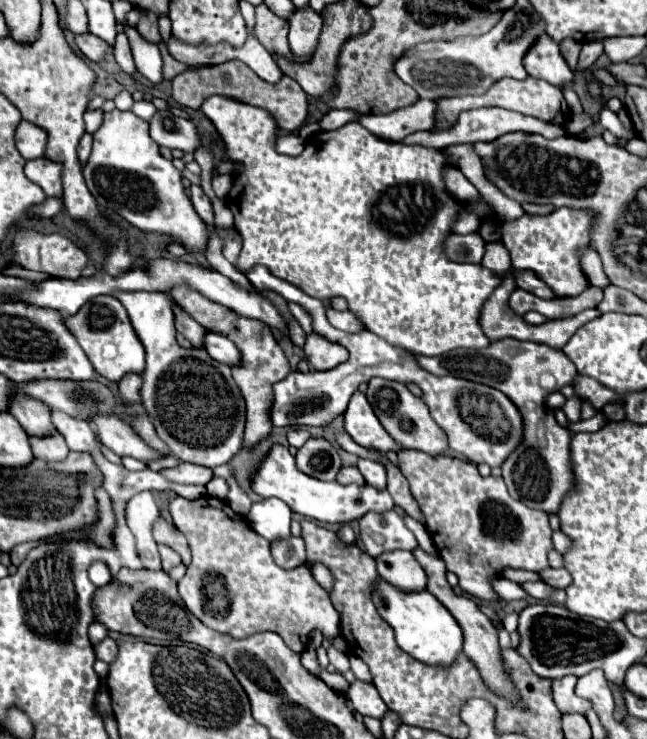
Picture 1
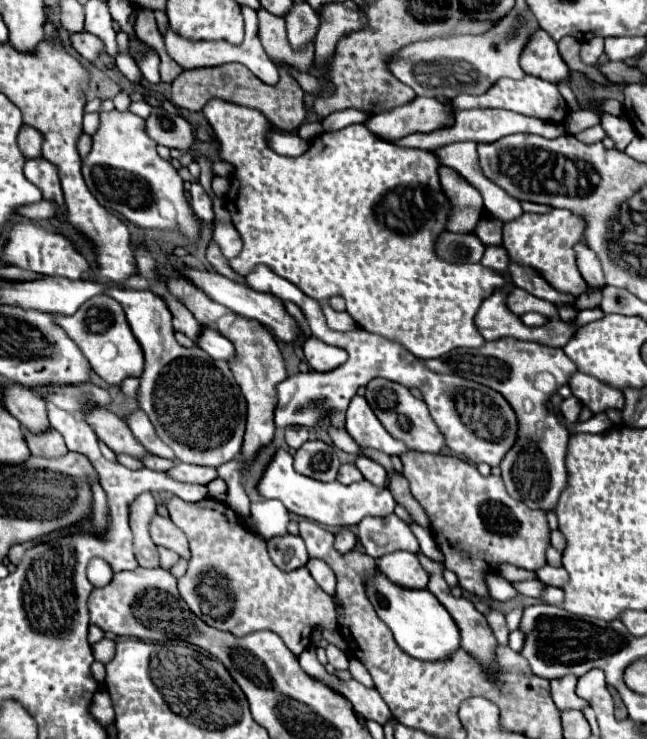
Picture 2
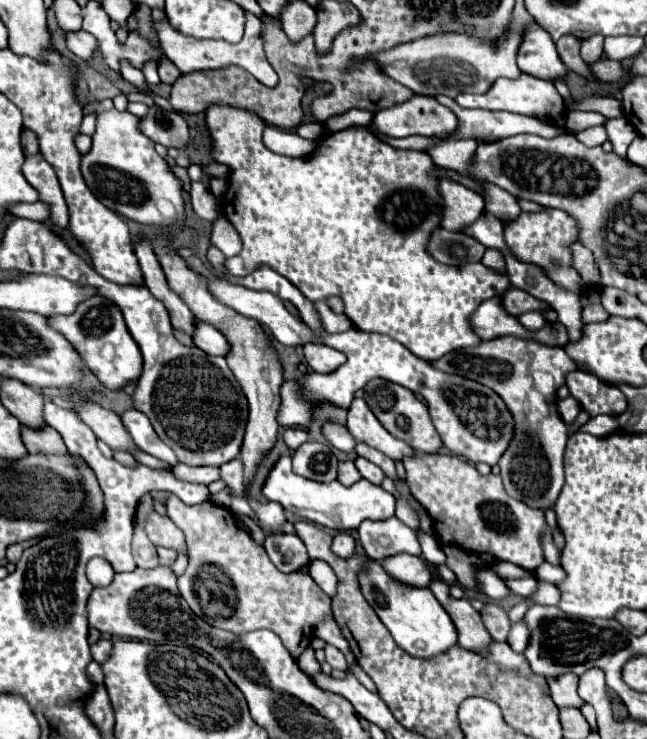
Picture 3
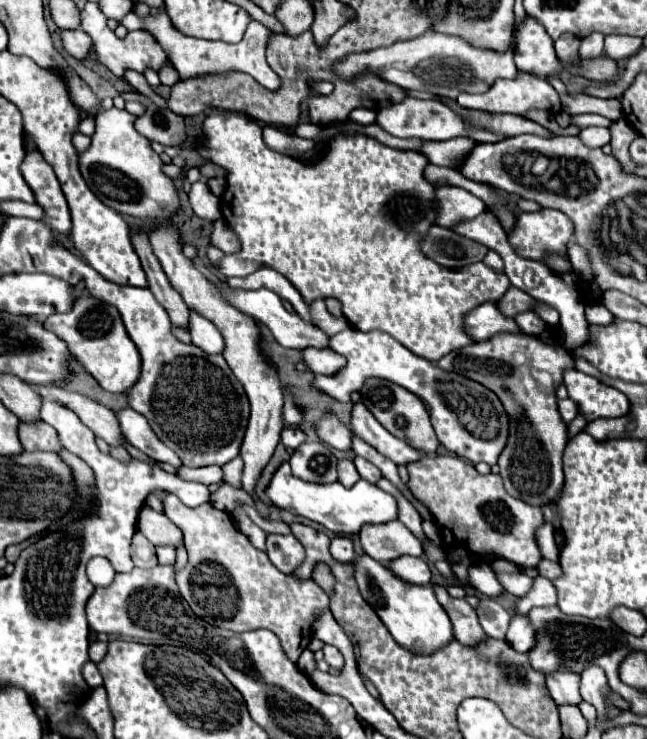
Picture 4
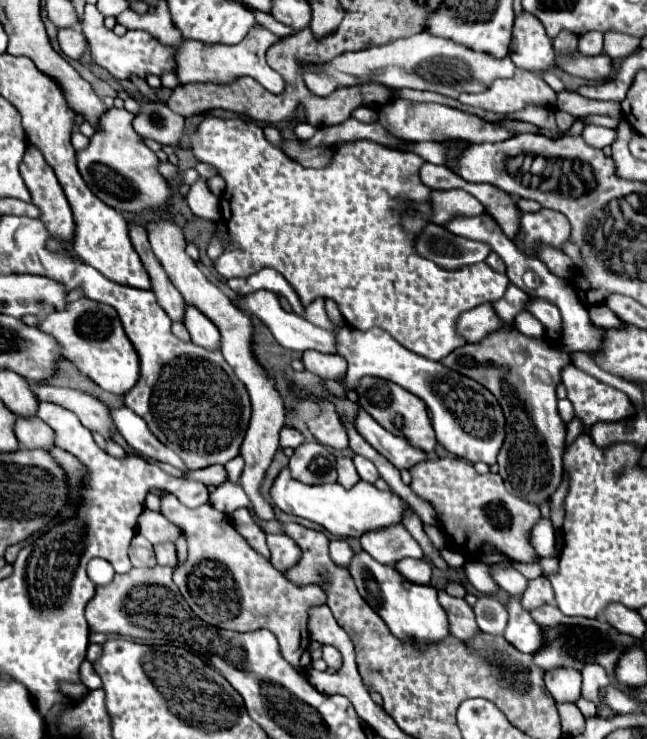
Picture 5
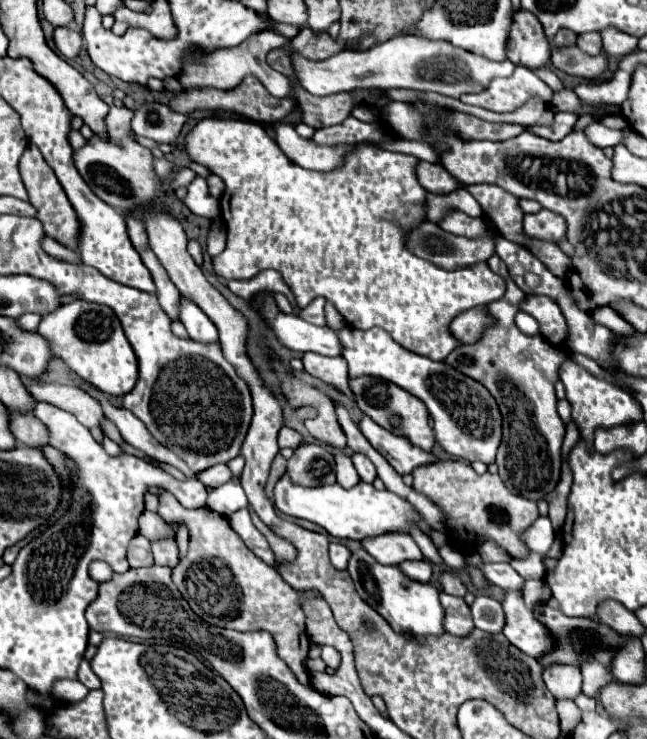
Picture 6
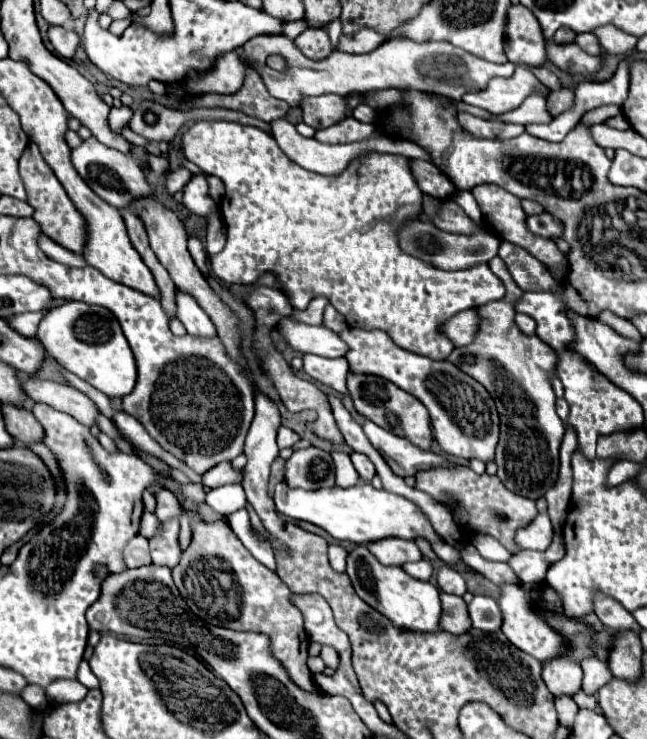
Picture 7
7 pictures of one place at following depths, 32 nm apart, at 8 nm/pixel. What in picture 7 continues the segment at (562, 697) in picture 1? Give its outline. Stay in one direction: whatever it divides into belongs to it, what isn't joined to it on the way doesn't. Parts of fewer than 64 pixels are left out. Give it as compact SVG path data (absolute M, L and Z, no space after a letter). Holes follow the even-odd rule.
M554 658L552 662L550 660L544 662L542 678L554 696L570 696L572 698L582 686L580 664L564 660L564 658Z

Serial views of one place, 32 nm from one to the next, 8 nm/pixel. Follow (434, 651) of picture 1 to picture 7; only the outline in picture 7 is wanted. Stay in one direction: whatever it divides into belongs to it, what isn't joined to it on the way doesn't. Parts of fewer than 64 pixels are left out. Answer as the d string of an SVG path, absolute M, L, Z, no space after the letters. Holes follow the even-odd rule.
M358 546L348 556L348 576L352 580L352 586L356 594L370 604L374 610L378 610L382 616L386 616L396 628L410 630L410 632L440 632L440 590L430 582L420 582L416 578L410 578L400 566L384 566L380 564L366 546Z

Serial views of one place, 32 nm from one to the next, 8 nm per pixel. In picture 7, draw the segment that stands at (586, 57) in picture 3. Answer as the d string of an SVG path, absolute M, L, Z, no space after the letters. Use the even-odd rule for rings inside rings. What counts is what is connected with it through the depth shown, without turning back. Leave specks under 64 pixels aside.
M588 32L588 34L578 34L578 36L576 36L576 44L578 44L584 52L588 52L588 54L592 54L592 56L602 54L602 50L600 50L600 42L598 42L598 36L592 34L592 32Z

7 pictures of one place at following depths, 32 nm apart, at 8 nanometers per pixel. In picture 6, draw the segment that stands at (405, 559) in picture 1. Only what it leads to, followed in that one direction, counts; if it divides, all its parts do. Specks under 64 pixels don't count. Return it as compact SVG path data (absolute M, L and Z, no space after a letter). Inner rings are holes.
M414 560L414 562L402 562L398 564L398 568L412 580L416 582L430 582L430 576L432 576L432 564L428 560Z

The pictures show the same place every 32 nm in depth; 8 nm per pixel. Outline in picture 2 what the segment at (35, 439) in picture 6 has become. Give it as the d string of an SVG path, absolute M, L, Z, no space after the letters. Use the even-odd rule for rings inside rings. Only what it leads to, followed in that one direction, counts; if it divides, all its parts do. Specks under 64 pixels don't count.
M48 430L46 434L30 434L30 432L24 432L24 434L32 456L62 458L62 454L68 454L64 438L56 430Z

